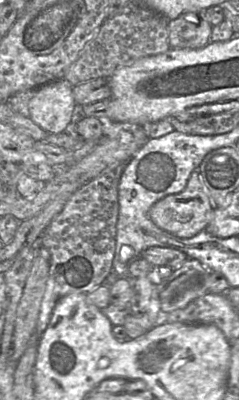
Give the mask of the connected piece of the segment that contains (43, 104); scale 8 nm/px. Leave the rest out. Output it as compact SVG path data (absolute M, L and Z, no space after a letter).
M62 78L37 88L29 101L31 120L47 133L69 130L78 114L73 87Z

